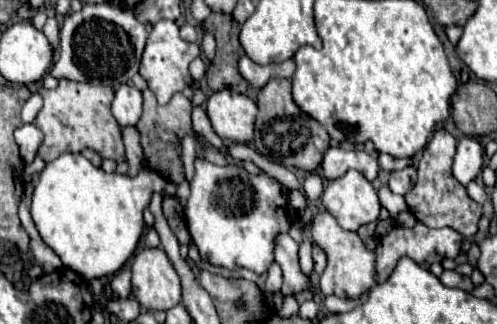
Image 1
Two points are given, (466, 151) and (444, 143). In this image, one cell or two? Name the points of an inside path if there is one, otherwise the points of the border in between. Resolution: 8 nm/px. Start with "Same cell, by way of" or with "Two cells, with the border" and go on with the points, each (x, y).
Two cells, with the border (459, 138), (456, 154), (452, 163), (452, 173), (453, 176), (457, 179), (457, 182), (459, 182), (461, 186), (466, 187)

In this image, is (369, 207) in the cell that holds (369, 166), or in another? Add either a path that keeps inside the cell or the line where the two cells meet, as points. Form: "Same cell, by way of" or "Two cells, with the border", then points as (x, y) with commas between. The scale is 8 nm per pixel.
Two cells, with the border (325, 182), (341, 178), (345, 172), (353, 169), (358, 170), (367, 180), (375, 183)

